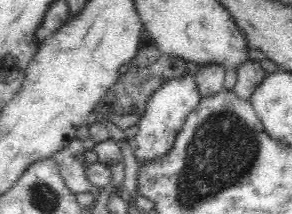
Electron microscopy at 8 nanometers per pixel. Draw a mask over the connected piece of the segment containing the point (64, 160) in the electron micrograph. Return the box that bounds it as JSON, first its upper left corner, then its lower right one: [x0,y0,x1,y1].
[52,138,103,198]

